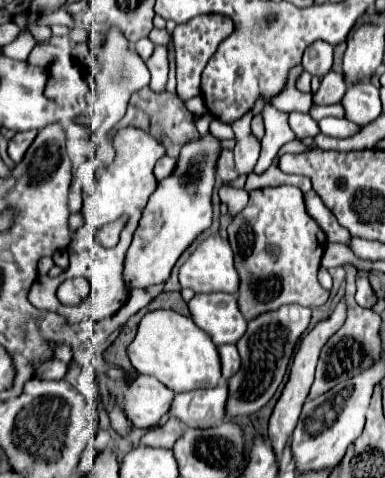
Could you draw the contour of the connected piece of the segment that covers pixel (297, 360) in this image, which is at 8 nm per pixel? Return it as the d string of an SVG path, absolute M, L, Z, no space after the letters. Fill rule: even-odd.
M344 300L336 306L336 310L332 312L332 316L328 320L322 320L320 324L316 324L314 330L310 330L306 336L302 336L300 344L298 344L298 350L294 354L294 360L292 360L292 368L290 368L290 378L284 386L284 392L280 396L280 400L276 402L274 406L274 412L270 416L270 426L268 426L268 438L272 442L272 448L276 452L276 456L280 458L282 456L282 450L284 450L284 444L286 440L292 436L292 430L298 422L298 416L300 416L300 410L302 410L302 404L308 396L308 390L312 386L312 380L314 380L314 368L316 368L316 362L318 362L318 354L322 350L322 346L326 344L326 340L344 324L346 320L346 304Z

